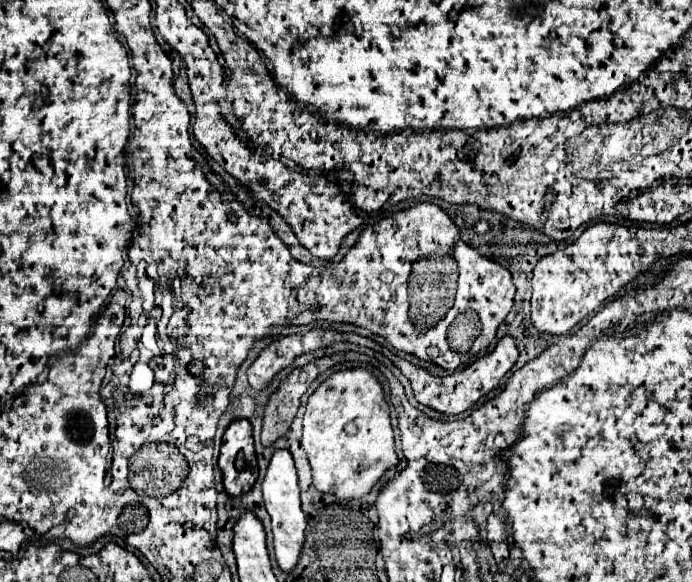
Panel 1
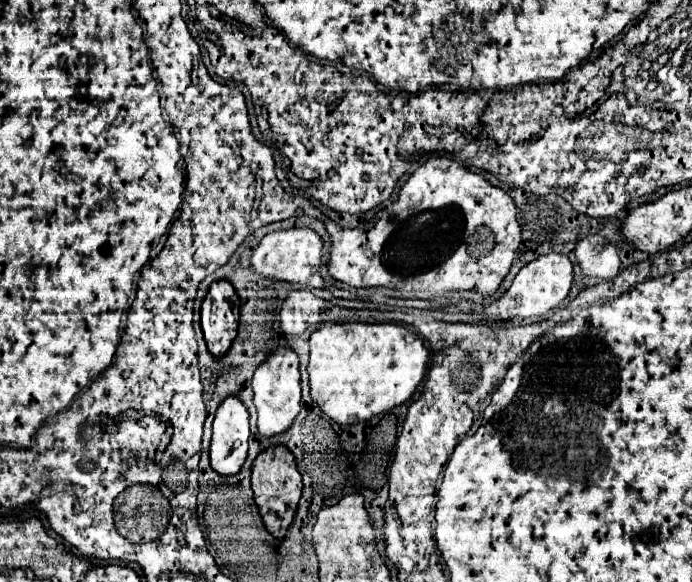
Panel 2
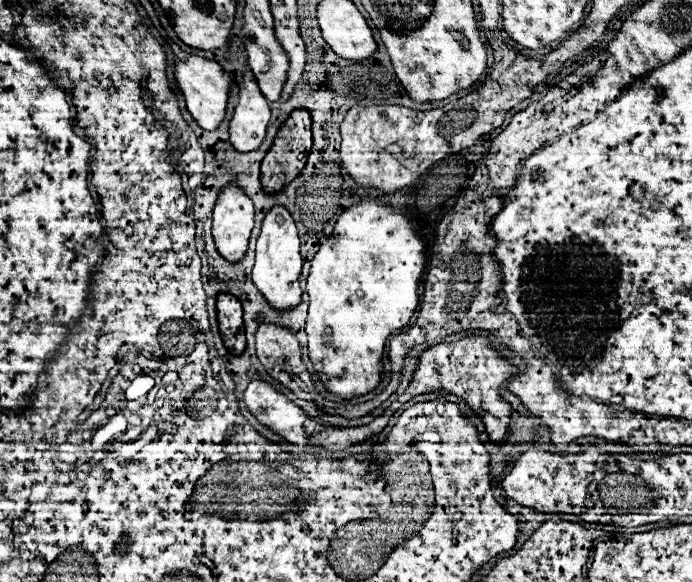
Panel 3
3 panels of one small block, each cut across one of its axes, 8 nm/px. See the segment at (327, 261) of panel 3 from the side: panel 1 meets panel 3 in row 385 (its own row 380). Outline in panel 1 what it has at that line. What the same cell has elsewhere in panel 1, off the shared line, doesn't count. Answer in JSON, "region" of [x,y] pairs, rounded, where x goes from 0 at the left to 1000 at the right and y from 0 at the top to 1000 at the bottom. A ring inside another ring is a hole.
{"region":[[[497,632],[474,646],[457,674],[445,684],[439,708],[436,766],[451,801],[454,835],[462,845],[477,845],[491,859],[509,859],[529,852],[546,821],[566,801],[572,801],[575,780],[569,773],[569,742],[564,732],[564,698],[555,684],[549,656],[529,632]]]}

